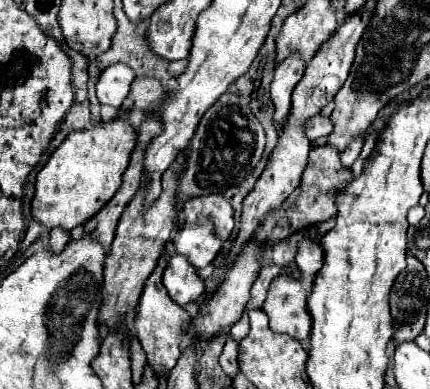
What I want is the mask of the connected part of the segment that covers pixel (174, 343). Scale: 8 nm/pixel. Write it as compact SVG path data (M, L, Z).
M164 250L154 272L150 274L150 278L146 280L146 288L142 292L142 300L138 304L138 314L134 316L134 332L148 356L148 362L150 366L154 368L154 372L164 372L164 370L172 370L180 358L180 346L182 346L182 340L188 332L188 322L190 322L190 314L178 306L174 300L168 298L168 292L162 284L162 272L166 270L168 266L168 260L170 260L170 252Z

